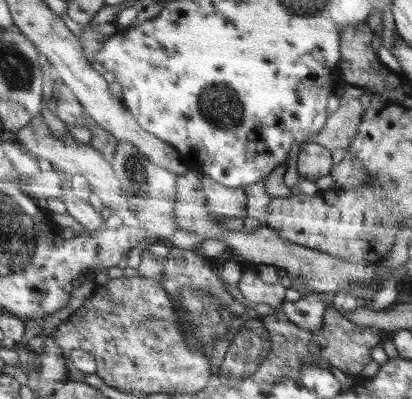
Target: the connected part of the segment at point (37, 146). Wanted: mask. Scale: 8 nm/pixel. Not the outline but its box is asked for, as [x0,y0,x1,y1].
[16,115,128,210]

